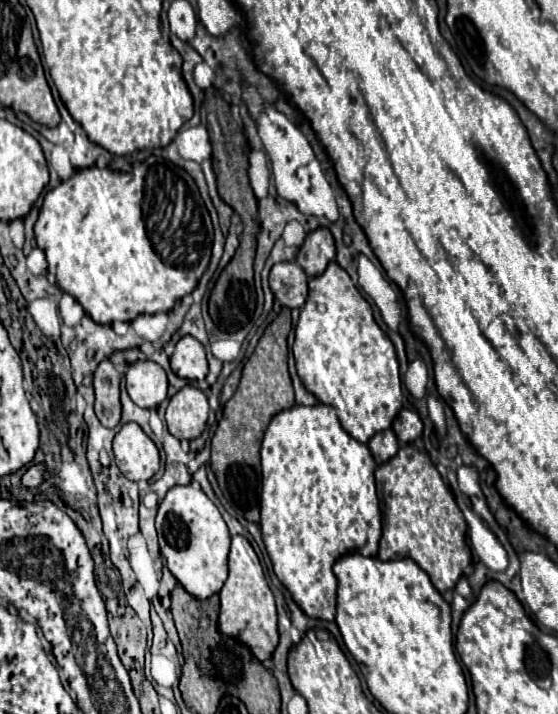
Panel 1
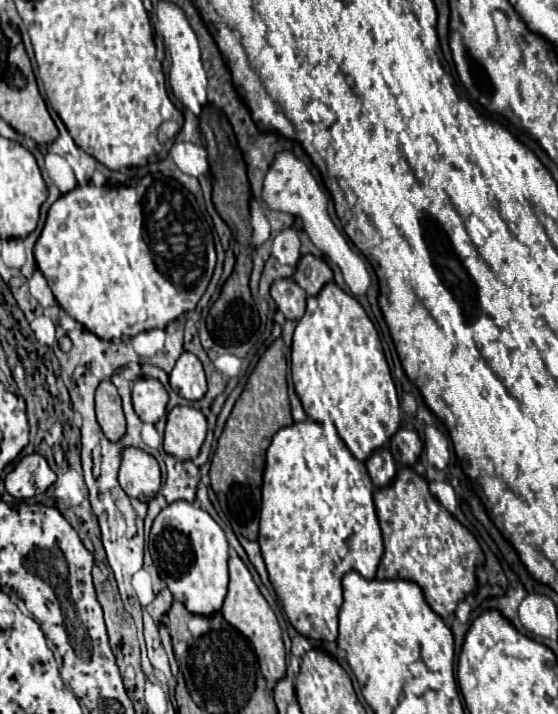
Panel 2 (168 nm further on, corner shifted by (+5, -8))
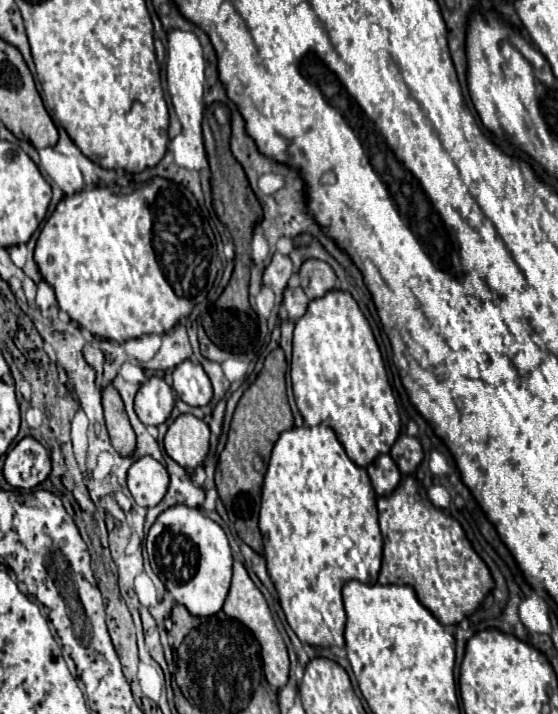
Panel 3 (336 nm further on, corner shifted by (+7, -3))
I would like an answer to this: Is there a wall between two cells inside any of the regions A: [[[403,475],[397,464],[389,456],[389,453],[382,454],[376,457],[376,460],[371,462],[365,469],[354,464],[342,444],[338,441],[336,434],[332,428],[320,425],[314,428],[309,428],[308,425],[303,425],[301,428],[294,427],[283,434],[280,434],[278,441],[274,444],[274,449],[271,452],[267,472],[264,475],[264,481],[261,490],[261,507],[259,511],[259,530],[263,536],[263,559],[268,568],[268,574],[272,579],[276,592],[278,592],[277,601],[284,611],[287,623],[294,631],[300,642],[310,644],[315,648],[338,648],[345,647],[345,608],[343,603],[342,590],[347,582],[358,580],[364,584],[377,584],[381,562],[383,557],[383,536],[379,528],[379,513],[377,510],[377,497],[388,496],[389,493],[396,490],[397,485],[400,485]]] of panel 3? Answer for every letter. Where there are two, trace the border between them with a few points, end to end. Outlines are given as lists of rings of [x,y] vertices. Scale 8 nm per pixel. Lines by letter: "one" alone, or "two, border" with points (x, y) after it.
A: two, border (365, 468), (371, 486), (377, 496)

